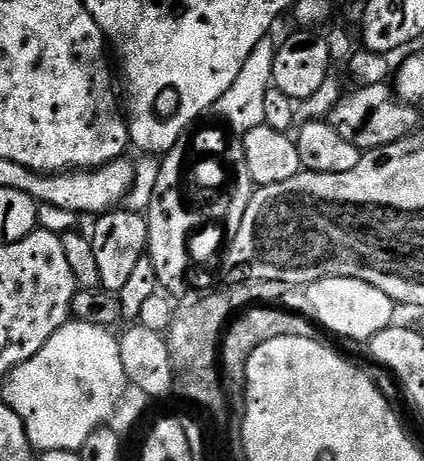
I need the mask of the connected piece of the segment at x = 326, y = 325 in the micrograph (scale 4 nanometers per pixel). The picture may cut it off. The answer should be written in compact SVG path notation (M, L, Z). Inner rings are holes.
M324 278L318 282L310 282L304 294L313 309L312 317L322 331L330 330L331 333L338 334L341 338L350 338L353 342L368 343L369 339L395 322L395 304L391 296L387 296L387 292L379 292L379 288L375 288L375 284L367 284L367 280Z

